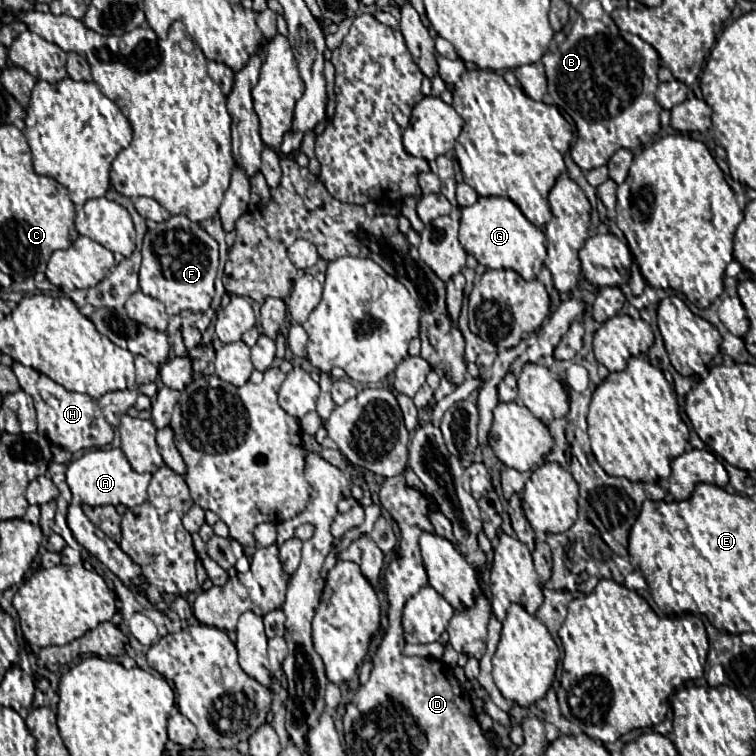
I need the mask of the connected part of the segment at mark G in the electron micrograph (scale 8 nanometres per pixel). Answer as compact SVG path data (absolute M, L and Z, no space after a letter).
M479 198L473 206L461 208L461 228L459 242L467 254L473 254L479 264L487 268L509 268L519 272L525 280L533 280L543 268L547 256L545 234L541 228L533 226L519 206L509 198Z

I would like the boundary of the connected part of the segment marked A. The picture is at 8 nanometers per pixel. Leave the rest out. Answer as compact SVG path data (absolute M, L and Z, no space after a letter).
M121 448L111 450L91 450L83 454L81 458L69 462L67 466L67 484L73 492L73 496L79 496L83 504L89 506L117 506L125 504L127 508L139 506L147 500L147 486L149 486L151 474L139 474L131 468L127 456L121 452Z

